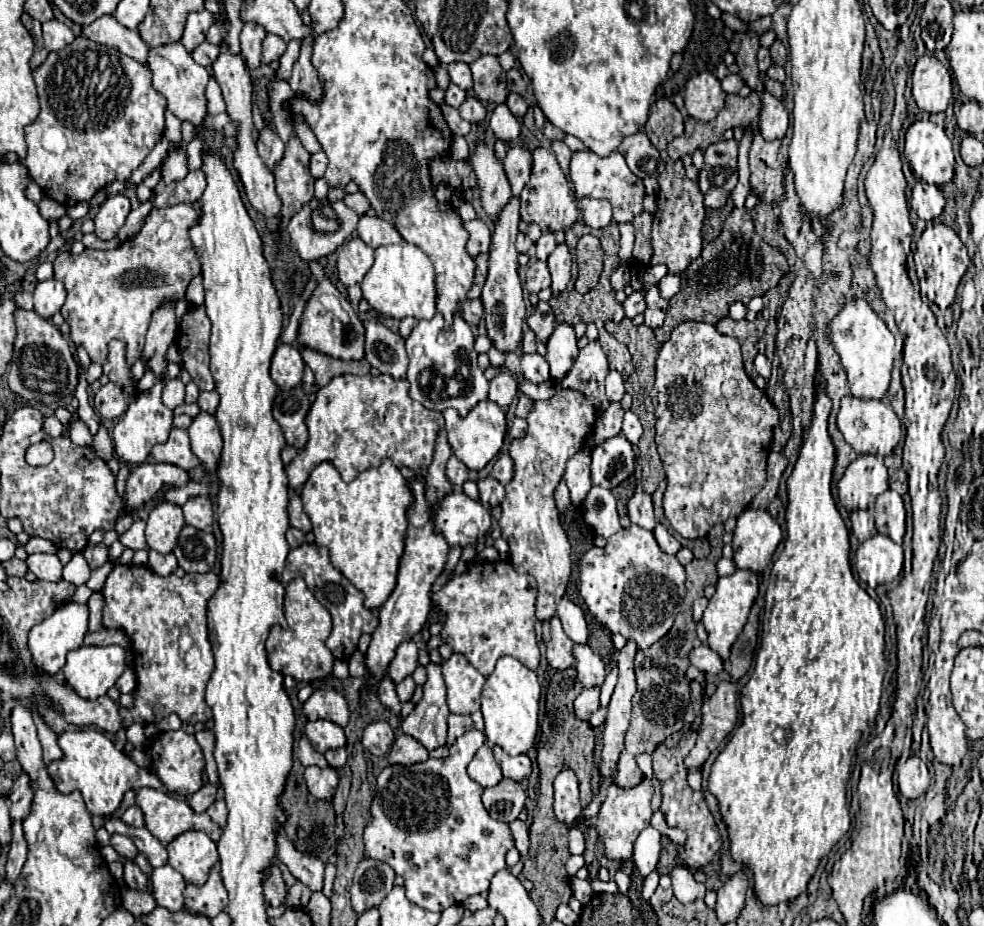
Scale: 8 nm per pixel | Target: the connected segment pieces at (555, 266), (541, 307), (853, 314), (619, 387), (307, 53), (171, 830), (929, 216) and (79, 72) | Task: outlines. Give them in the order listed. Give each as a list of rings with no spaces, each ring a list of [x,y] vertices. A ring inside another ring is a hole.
[[[566,242],[558,244],[546,262],[548,262],[550,274],[552,274],[552,292],[560,294],[570,280],[570,264],[572,264],[572,254],[570,254]]]
[[[538,302],[538,306],[534,308],[534,312],[528,316],[528,326],[530,326],[530,330],[534,330],[534,334],[536,334],[536,340],[538,342],[546,342],[548,338],[550,338],[550,334],[552,334],[552,330],[554,330],[554,326],[556,326],[556,320],[554,320],[554,314],[552,314],[552,310],[550,310],[550,306],[548,306],[548,302]]]
[[[856,298],[848,302],[832,322],[830,338],[840,354],[842,366],[848,374],[852,396],[882,400],[892,378],[894,364],[894,336],[886,324],[876,316],[866,300]]]
[[[610,370],[610,374],[606,376],[606,396],[610,402],[620,402],[622,396],[624,396],[624,378],[616,372],[616,370]]]
[[[306,38],[306,42],[302,42],[302,50],[300,50],[300,58],[294,64],[292,70],[292,78],[288,80],[294,94],[298,96],[306,96],[310,100],[320,100],[322,98],[322,84],[318,80],[318,72],[312,66],[310,58],[312,58],[312,42],[314,38]]]
[[[138,788],[138,790],[136,790],[136,806],[138,806],[138,808],[142,810],[142,814],[144,814],[144,824],[146,824],[146,828],[148,828],[164,846],[170,844],[176,836],[180,836],[182,832],[188,832],[188,830],[202,830],[202,832],[206,832],[214,842],[218,842],[218,838],[220,838],[220,834],[222,834],[220,826],[216,826],[206,812],[196,814],[196,812],[188,806],[186,800],[174,798],[174,796],[166,794],[166,792],[156,792],[154,788]]]
[[[918,182],[912,190],[912,200],[910,206],[916,210],[916,214],[922,220],[934,220],[944,212],[944,196],[938,186]]]
[[[78,36],[70,46],[50,52],[46,62],[32,70],[32,76],[38,88],[40,114],[24,130],[28,154],[22,164],[28,168],[42,192],[62,206],[90,202],[92,196],[110,182],[128,180],[132,170],[142,164],[164,134],[166,98],[152,88],[150,70],[114,48],[96,44],[86,36]]]

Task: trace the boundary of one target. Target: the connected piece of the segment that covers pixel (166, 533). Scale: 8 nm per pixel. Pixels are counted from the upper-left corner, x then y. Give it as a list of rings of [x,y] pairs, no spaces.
[[[168,500],[160,502],[158,506],[154,506],[154,510],[150,512],[150,516],[146,520],[148,548],[152,548],[160,554],[172,552],[182,526],[184,526],[182,508]]]

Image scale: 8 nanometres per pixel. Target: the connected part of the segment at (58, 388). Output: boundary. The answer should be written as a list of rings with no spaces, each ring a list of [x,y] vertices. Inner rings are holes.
[[[20,306],[16,308],[16,342],[8,366],[8,386],[24,400],[36,400],[42,404],[60,402],[64,396],[72,396],[78,386],[78,368],[60,330],[50,320]]]

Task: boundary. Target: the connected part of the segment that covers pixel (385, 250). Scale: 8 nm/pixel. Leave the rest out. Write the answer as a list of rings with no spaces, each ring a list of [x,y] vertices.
[[[400,242],[394,246],[376,248],[374,266],[362,280],[362,294],[368,304],[382,316],[390,318],[424,318],[430,320],[436,314],[436,286],[434,266],[430,258],[414,244]]]

